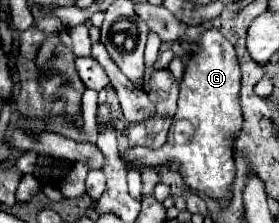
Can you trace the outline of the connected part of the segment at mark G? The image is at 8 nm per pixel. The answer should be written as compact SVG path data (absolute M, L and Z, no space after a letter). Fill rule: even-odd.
M206 30L202 34L200 52L188 60L184 78L180 82L178 108L166 144L158 150L146 150L144 146L130 148L126 152L130 166L168 166L176 162L178 172L188 188L218 202L230 202L230 188L236 178L234 140L242 130L242 110L238 100L240 78L242 74L234 46L218 30Z

